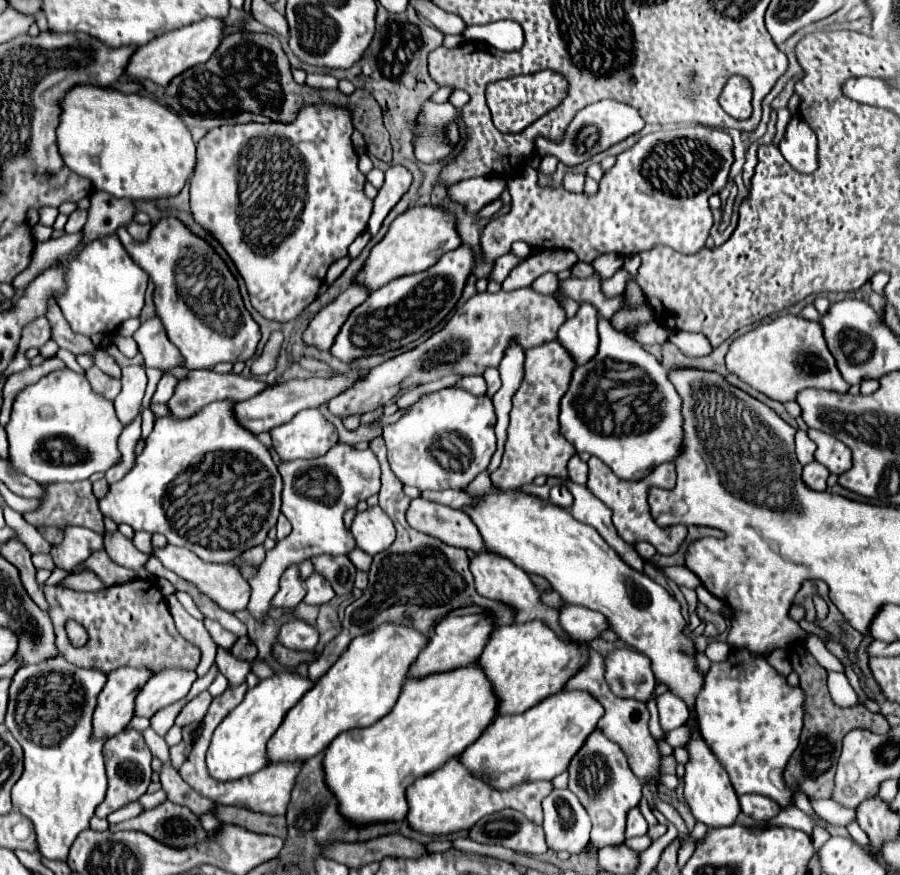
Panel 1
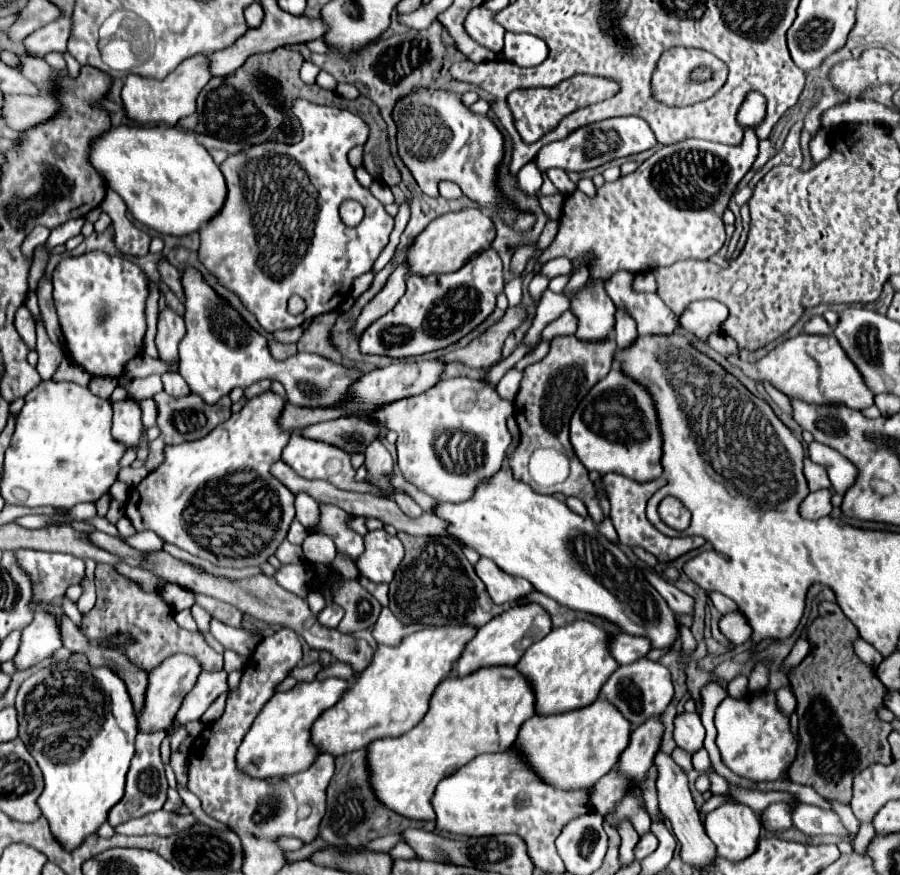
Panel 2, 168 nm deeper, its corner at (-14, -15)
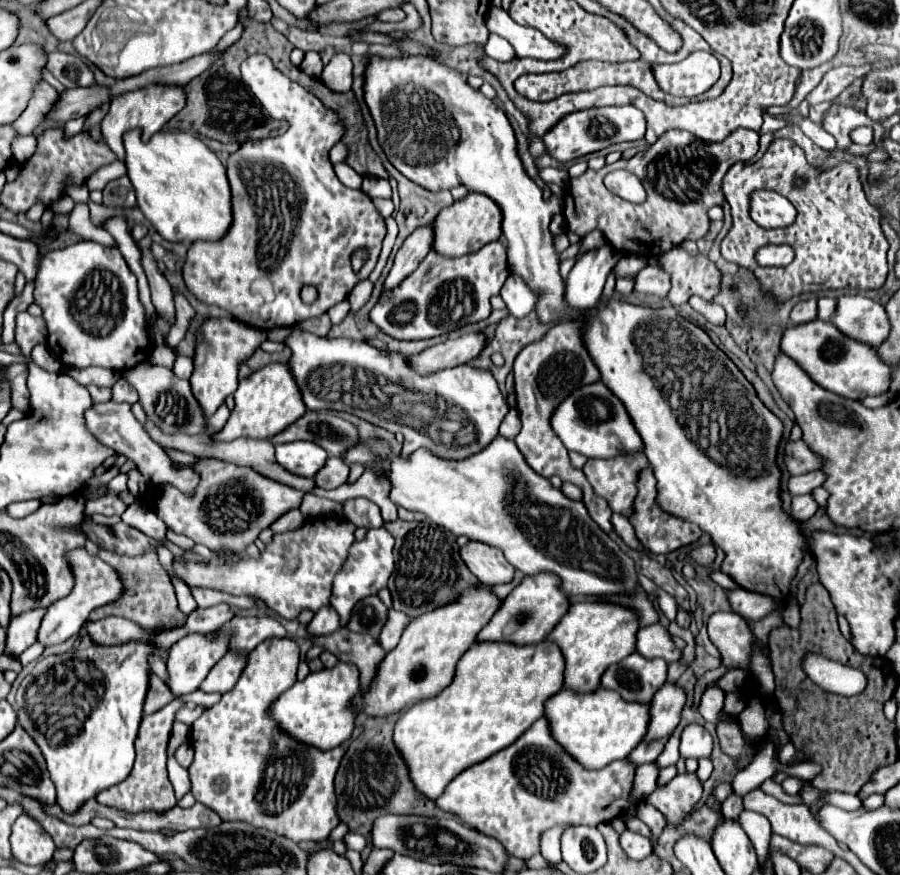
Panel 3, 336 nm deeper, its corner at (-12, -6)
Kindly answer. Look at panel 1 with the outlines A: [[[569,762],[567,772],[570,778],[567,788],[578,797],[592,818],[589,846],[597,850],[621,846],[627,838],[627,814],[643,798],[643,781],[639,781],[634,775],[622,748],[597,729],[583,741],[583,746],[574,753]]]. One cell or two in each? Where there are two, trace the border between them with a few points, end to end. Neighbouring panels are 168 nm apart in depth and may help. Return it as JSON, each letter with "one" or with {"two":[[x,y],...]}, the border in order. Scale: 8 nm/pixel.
{"A":"one"}

